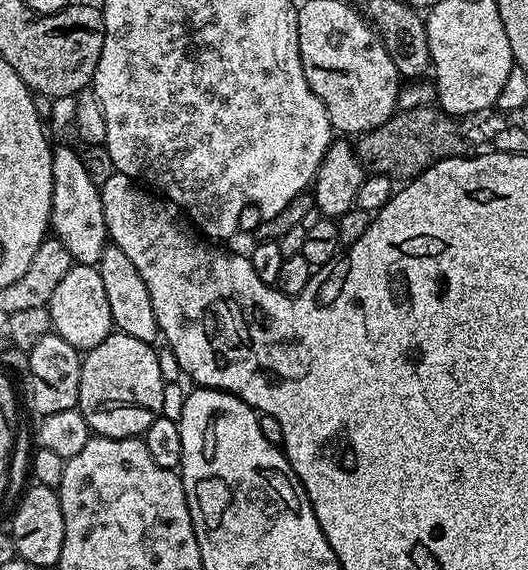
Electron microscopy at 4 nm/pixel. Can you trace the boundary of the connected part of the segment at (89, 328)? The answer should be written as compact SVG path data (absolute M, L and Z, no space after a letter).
M72 263L69 274L61 278L57 290L53 290L49 309L51 327L54 335L65 338L69 346L80 350L96 348L113 331L109 314L109 297L105 295L105 286L101 283L98 267L90 264Z

